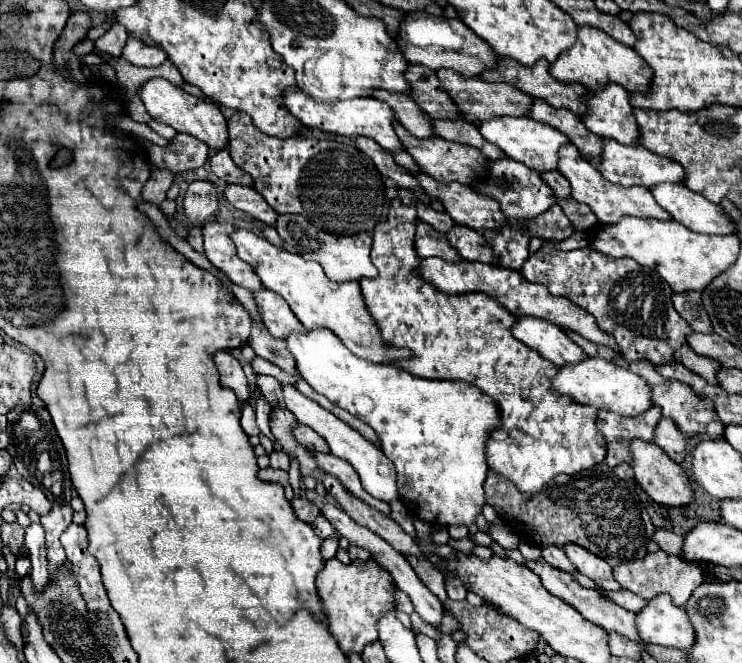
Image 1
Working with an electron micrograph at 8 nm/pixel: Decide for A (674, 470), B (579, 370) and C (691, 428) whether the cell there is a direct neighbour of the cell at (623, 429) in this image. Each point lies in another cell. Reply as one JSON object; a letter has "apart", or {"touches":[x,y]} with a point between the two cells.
{"A":{"touches":[630,444]},"B":{"touches":[625,415]},"C":{"touches":[660,408]}}

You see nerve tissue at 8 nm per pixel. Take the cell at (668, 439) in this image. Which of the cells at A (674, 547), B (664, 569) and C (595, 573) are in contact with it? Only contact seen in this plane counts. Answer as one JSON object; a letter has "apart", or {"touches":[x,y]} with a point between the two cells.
{"A":"apart","B":"apart","C":"apart"}

